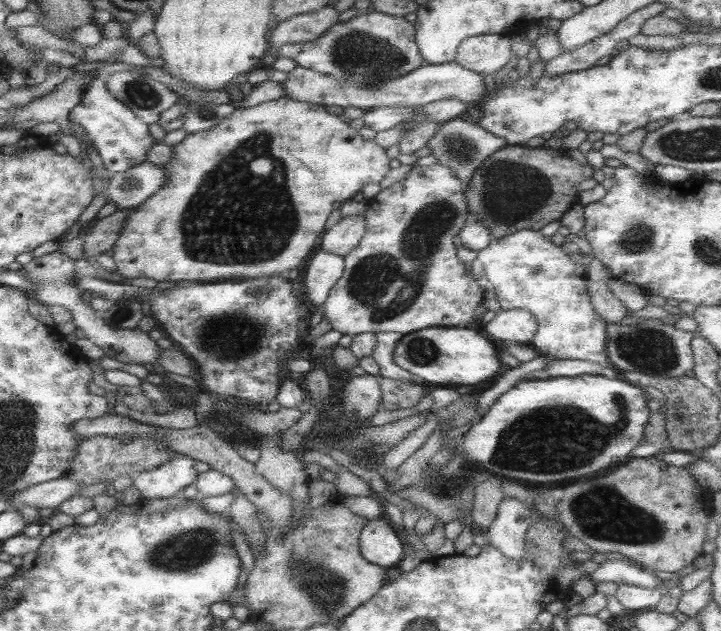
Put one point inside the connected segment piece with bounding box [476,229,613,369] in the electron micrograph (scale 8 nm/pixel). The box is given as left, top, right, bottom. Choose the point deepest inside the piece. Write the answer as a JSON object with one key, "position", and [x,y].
{"position":[525,270]}

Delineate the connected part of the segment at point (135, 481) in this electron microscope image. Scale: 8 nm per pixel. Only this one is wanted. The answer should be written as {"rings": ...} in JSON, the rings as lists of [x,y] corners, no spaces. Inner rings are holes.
{"rings":[[[177,454],[169,462],[163,462],[151,470],[138,472],[132,477],[132,485],[140,494],[139,501],[173,497],[190,485],[200,472],[210,470],[207,464]]]}

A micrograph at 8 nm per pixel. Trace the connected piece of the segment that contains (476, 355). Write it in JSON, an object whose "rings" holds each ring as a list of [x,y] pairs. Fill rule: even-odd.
{"rings":[[[431,327],[402,335],[392,350],[399,368],[406,370],[421,384],[459,384],[471,386],[495,377],[499,370],[498,345],[467,327]]]}

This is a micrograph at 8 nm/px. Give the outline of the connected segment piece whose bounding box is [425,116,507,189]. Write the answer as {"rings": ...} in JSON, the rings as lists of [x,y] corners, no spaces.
{"rings":[[[457,116],[437,125],[435,132],[431,135],[430,141],[427,142],[425,147],[431,150],[430,154],[435,156],[437,164],[452,170],[452,173],[456,176],[455,178],[463,184],[461,188],[464,189],[465,184],[471,178],[471,173],[482,164],[483,160],[506,145],[503,138],[483,130],[483,127],[478,124],[469,123]]]}

